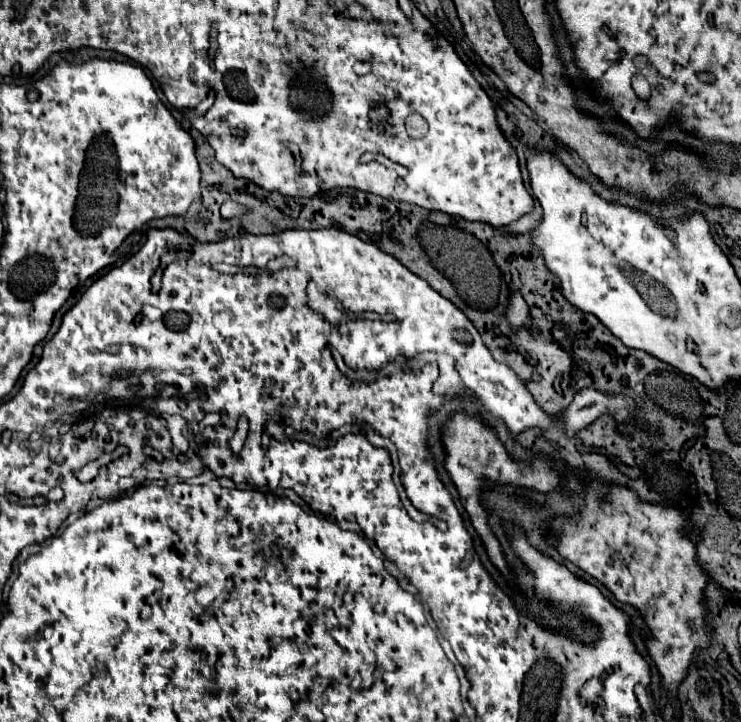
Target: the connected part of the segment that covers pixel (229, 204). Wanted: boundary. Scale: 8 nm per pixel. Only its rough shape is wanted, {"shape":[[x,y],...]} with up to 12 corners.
{"shape":[[225,201],[221,205],[221,215],[225,219],[241,217],[249,209],[235,203]]}

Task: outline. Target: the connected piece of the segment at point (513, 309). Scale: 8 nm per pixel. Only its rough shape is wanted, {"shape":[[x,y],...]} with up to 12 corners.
{"shape":[[519,293],[511,297],[507,317],[513,329],[529,325],[529,307]]}

